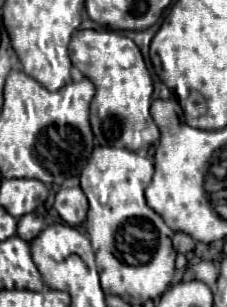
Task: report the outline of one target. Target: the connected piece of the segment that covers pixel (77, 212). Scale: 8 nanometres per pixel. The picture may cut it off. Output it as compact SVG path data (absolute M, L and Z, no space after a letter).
M67 187L55 195L55 205L61 219L69 225L81 225L87 217L87 197L81 187Z

